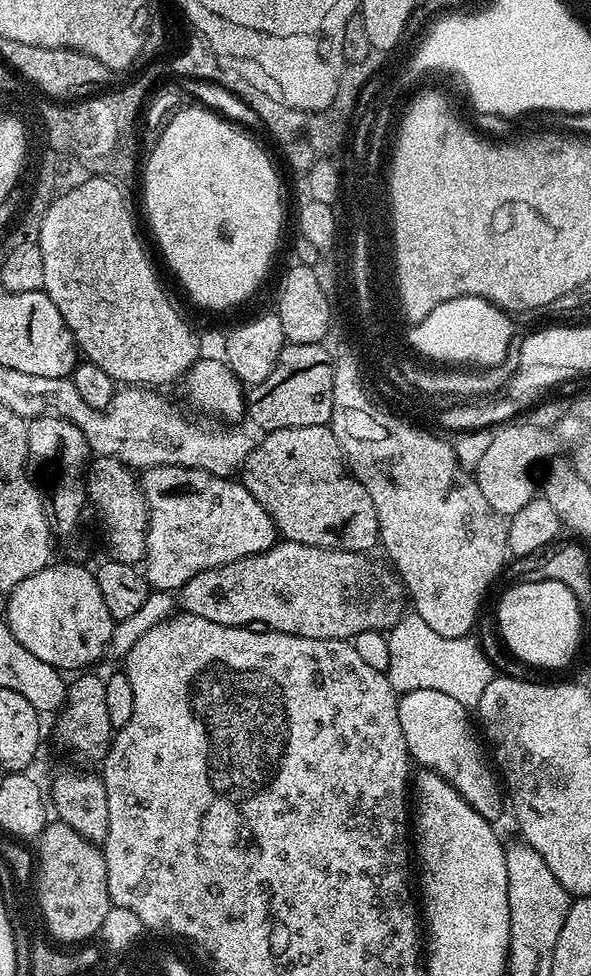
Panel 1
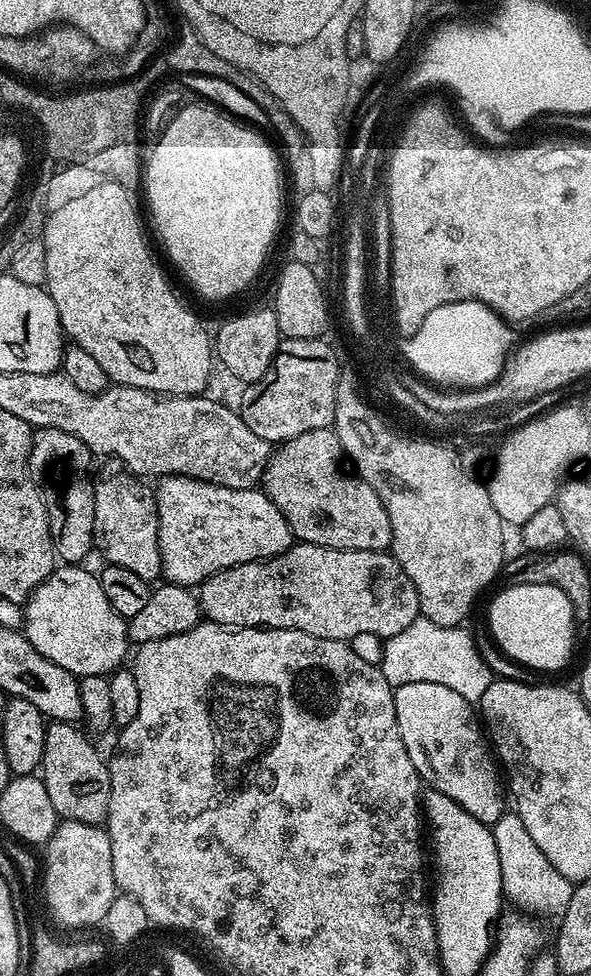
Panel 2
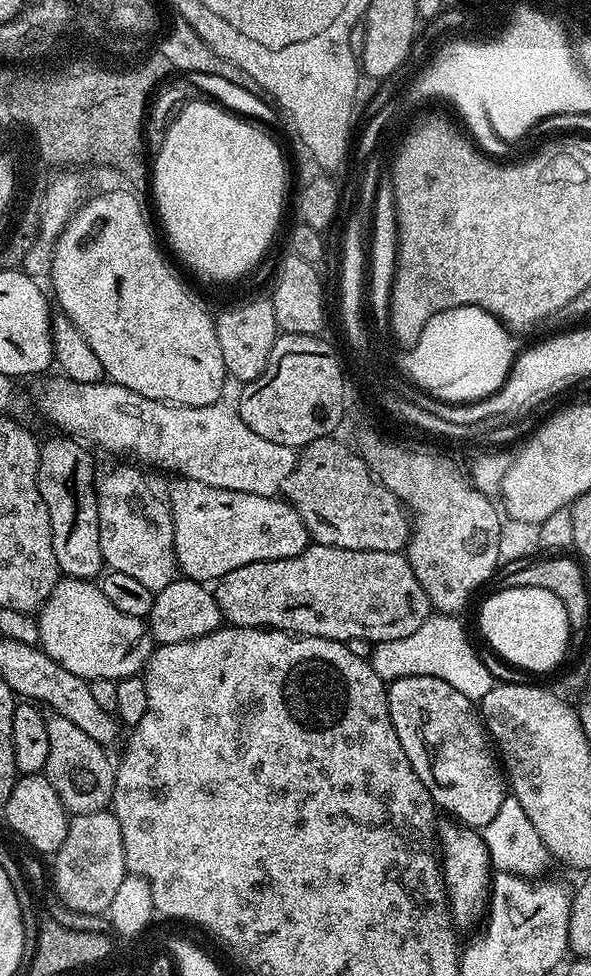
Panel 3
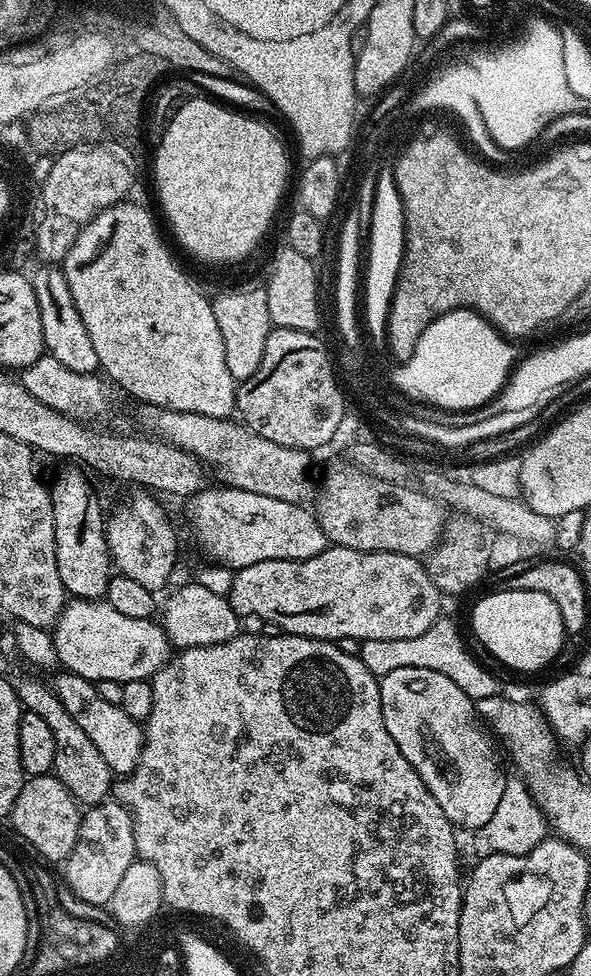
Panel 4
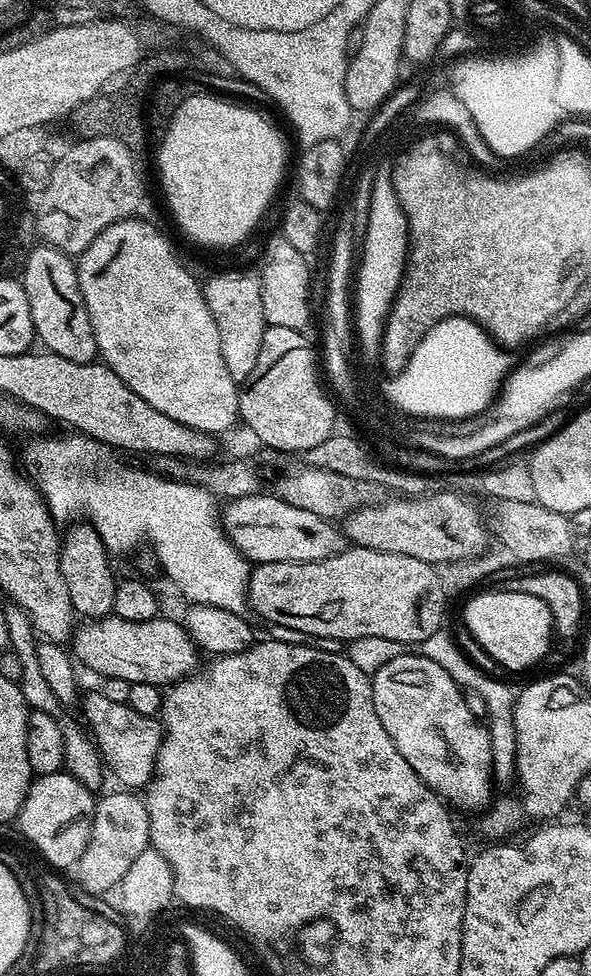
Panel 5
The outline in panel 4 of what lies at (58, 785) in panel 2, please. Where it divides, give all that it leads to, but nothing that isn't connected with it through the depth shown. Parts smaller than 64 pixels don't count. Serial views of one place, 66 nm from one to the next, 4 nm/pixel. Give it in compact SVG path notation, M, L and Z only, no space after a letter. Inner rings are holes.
M24 672L20 677L12 680L12 688L20 700L21 709L39 714L46 721L46 726L50 726L54 734L54 766L52 772L70 790L70 794L81 806L91 806L100 804L109 799L114 788L114 773L110 766L106 766L106 758L98 754L98 746L90 742L86 735L86 730L74 722L70 710L58 702L58 694L54 694L51 683L46 680L39 680L36 676Z

